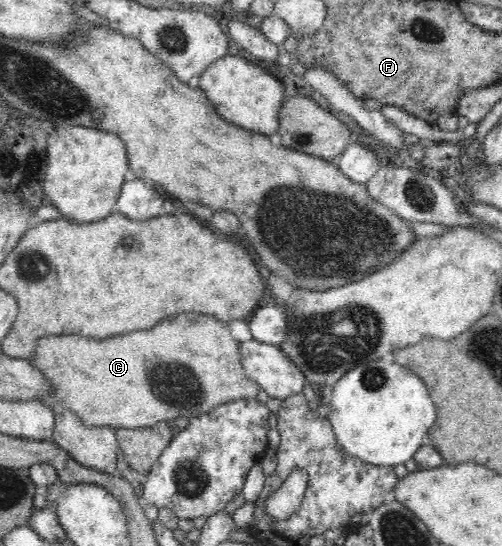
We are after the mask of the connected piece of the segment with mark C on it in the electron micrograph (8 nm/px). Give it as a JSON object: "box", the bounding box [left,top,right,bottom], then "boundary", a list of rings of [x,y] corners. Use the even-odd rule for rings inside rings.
{"box":[31,313,260,429],"boundary":[[[181,313],[163,319],[153,329],[133,331],[105,341],[75,335],[43,337],[39,339],[35,351],[37,357],[31,362],[52,383],[54,394],[48,397],[48,405],[53,409],[59,411],[66,408],[75,412],[89,428],[139,429],[155,427],[159,421],[169,421],[175,417],[191,420],[227,402],[256,397],[260,385],[245,373],[241,345],[231,337],[227,323],[203,313]]]}

